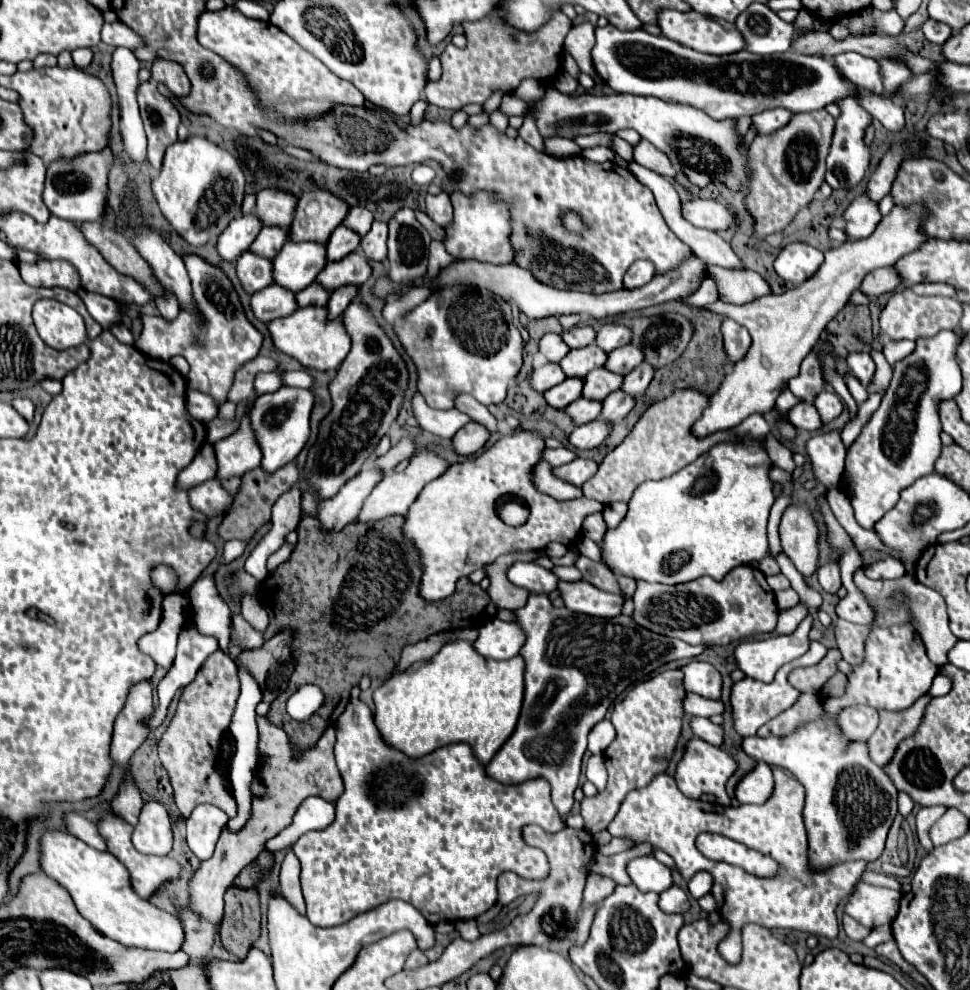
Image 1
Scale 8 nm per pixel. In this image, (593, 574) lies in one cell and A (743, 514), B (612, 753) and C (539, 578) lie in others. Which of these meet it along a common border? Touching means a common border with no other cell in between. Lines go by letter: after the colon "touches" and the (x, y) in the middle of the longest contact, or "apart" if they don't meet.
A: touches (610, 569)
B: apart
C: apart

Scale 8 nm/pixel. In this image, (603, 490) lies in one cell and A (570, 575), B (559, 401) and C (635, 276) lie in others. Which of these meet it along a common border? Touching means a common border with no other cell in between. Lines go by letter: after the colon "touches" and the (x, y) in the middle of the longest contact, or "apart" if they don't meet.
A: apart
B: apart
C: apart

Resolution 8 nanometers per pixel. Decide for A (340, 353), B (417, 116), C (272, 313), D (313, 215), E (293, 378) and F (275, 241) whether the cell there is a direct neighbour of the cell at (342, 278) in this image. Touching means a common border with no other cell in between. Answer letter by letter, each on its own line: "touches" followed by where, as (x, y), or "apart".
A: apart
B: apart
C: apart
D: apart
E: apart
F: apart

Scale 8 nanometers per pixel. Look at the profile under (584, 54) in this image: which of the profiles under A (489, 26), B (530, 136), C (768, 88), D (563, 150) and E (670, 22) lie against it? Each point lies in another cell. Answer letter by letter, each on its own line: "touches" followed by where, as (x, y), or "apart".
A: touches (565, 37)
B: apart
C: touches (591, 51)
D: apart
E: apart

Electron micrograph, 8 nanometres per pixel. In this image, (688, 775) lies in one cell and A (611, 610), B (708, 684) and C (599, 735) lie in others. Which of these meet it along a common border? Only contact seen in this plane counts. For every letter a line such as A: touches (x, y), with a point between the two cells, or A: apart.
A: apart
B: apart
C: apart

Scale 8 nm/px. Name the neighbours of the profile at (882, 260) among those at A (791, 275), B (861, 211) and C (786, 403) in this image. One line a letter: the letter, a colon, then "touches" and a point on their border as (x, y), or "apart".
A: touches (813, 274)
B: touches (868, 235)
C: touches (778, 395)

